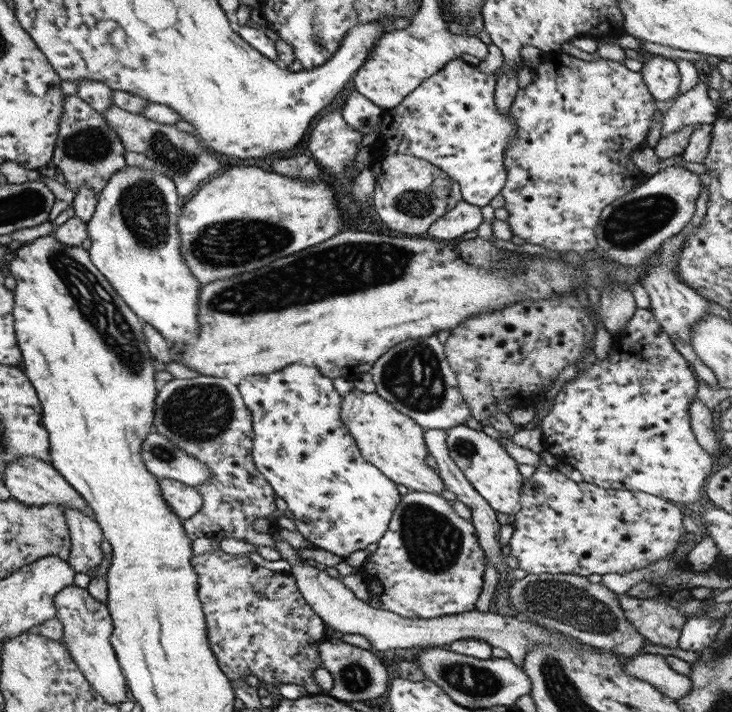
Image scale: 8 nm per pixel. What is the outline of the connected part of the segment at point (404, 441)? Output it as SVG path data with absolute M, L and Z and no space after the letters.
M356 388L349 390L342 398L339 416L363 460L368 461L396 485L402 484L409 491L436 495L446 489L437 475L437 470L429 469L429 466L425 465L428 452L422 438L423 429L405 414L396 412L389 402L385 402L374 391L363 394Z

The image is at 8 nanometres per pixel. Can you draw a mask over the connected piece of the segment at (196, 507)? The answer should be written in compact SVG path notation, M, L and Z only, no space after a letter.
M158 479L157 484L164 501L168 504L171 512L179 519L191 518L200 510L202 505L201 495L195 487L171 479Z

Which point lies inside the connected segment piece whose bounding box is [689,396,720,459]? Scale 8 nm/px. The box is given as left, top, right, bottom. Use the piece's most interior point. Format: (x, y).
(701, 424)

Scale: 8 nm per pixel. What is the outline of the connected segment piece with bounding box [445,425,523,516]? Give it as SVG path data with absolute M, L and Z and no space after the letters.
M453 426L445 431L446 447L451 461L463 474L469 484L487 501L487 504L501 514L515 514L520 509L519 491L523 478L519 475L517 463L507 451L482 431L471 430L466 426Z

